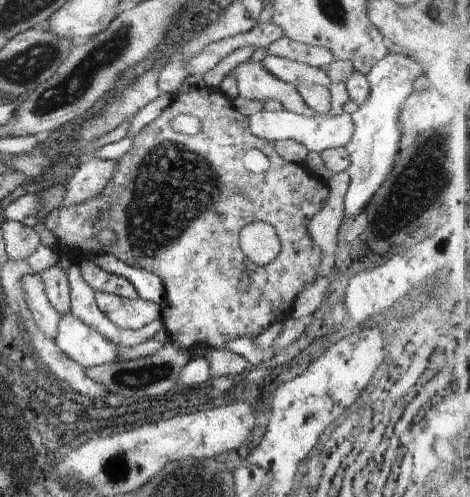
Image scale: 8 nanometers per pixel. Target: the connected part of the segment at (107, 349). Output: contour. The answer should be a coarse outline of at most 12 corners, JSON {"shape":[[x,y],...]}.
{"shape":[[72,312],[55,342],[80,366],[116,362],[118,348]]}

